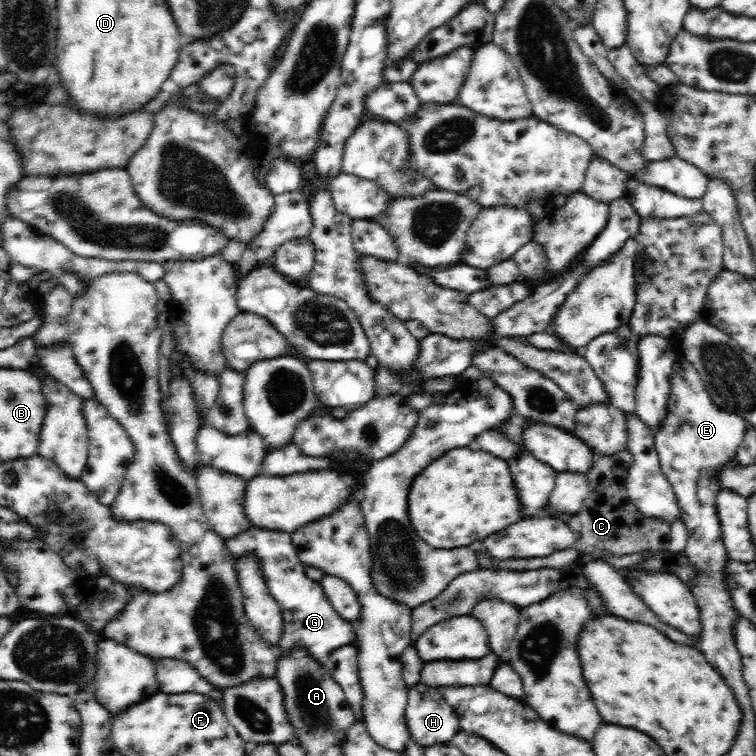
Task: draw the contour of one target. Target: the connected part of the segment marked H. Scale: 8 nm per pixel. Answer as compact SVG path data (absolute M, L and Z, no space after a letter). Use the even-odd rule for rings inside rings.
M422 683L408 690L408 731L424 747L448 743L460 732L458 713L444 702L444 696Z

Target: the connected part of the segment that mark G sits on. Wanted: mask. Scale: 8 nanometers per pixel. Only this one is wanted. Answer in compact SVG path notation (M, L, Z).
M251 526L248 530L225 539L225 545L235 559L251 556L259 562L263 581L280 605L285 619L284 638L278 644L280 654L283 655L294 645L302 645L312 653L312 657L322 661L325 654L340 646L352 644L355 637L353 623L338 615L319 581L308 578L290 533Z

